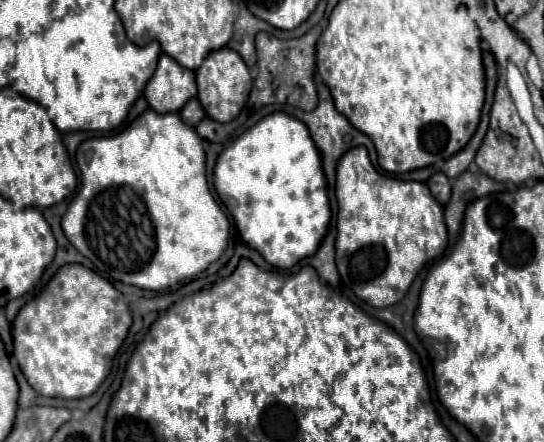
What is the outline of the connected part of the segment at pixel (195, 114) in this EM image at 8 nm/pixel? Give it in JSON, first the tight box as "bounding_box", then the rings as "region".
{"bounding_box":[179,98,205,126],"region":[[[191,98],[191,100],[181,108],[179,116],[181,116],[181,120],[183,120],[185,124],[189,124],[189,126],[197,126],[197,124],[205,118],[205,112],[203,112],[199,100],[197,100],[197,98]]]}

